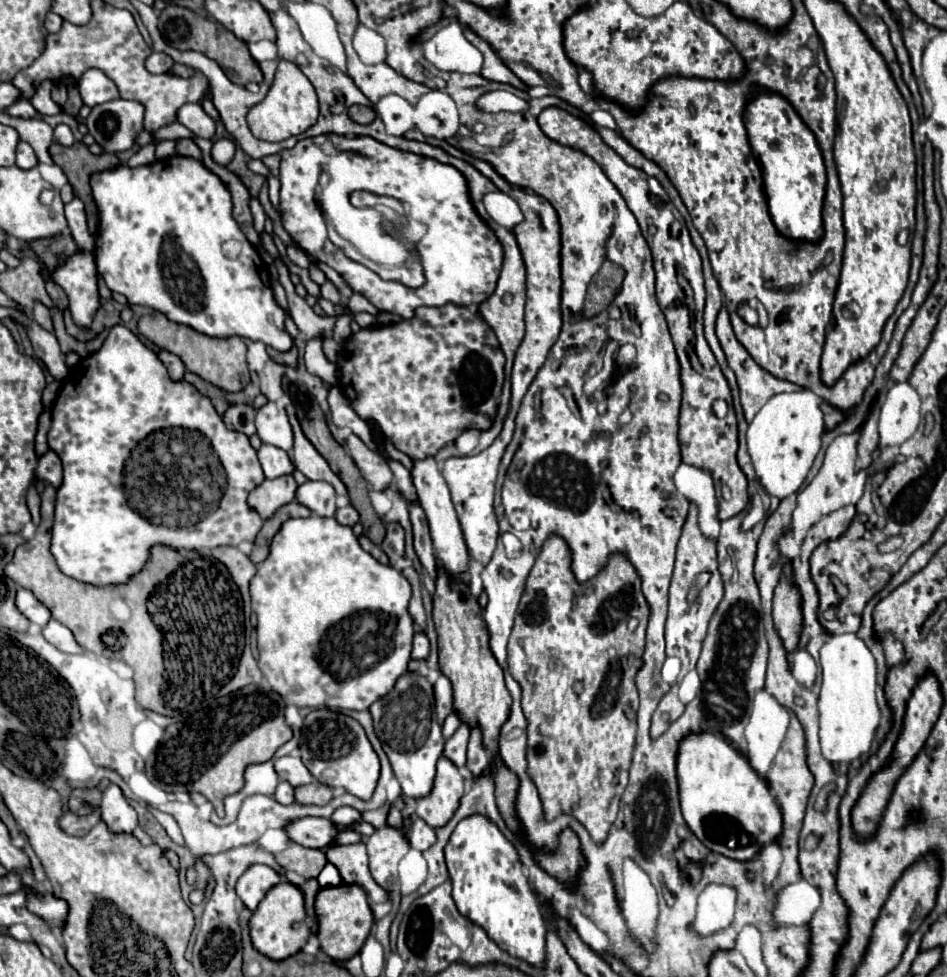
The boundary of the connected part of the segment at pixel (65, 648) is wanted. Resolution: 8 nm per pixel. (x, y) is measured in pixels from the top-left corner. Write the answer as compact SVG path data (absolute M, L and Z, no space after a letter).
M53 618L49 620L47 626L42 628L42 636L50 644L54 644L56 648L60 648L62 652L70 652L70 654L82 652L82 648L78 648L78 642L74 640L72 632Z

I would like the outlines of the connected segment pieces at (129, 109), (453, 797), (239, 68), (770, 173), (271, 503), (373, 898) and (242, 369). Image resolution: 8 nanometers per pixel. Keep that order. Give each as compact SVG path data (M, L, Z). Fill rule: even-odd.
M116 98L100 106L94 106L90 116L86 118L86 126L88 126L88 132L94 136L94 140L104 148L104 152L114 154L114 152L128 150L134 144L136 134L142 130L142 118L144 118L144 106L140 102Z
M440 758L432 794L416 800L416 814L432 828L444 826L458 808L458 800L464 794L464 780L448 758Z
M166 6L160 14L160 22L158 22L158 30L162 32L164 40L178 48L178 50L196 50L196 52L202 52L206 54L208 58L216 60L218 66L224 70L224 74L244 86L248 82L262 82L262 72L258 68L258 64L252 60L246 44L242 40L238 40L232 32L228 32L224 26L220 26L218 22L214 20L208 20L208 18L200 18L198 14L194 14L192 10L188 8L180 8L180 6Z
M758 90L744 114L752 152L762 168L770 218L788 240L820 242L824 236L822 208L826 198L826 170L812 130L800 120L790 102L778 94Z
M290 474L274 478L274 480L264 480L258 488L254 488L250 492L248 504L262 518L270 518L280 506L284 506L284 504L294 500L296 488L298 488L298 484Z
M364 842L328 848L326 858L330 864L334 864L338 868L342 882L362 886L368 892L370 902L384 902L386 900L386 896L388 896L386 890L382 890L370 876Z
M160 312L142 316L138 320L138 330L150 342L154 342L158 348L164 348L164 350L176 354L190 372L202 376L204 380L212 382L214 386L218 386L226 392L238 392L238 390L246 388L246 384L250 382L250 372L248 372L248 364L246 364L246 344L238 336L212 338L212 336L206 336L206 334L192 330L190 326L170 322Z

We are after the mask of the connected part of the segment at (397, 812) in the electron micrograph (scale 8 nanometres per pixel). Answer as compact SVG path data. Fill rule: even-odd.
M398 798L398 800L394 800L394 802L390 804L388 818L386 818L388 826L392 826L392 828L400 828L400 830L404 830L404 832L406 832L406 816L402 814L402 812L404 812L404 808L406 808L406 804L404 804L404 800L402 800L402 798Z

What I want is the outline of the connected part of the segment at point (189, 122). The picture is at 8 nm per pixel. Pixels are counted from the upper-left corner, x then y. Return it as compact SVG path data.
M188 104L182 106L176 114L176 120L184 124L188 130L192 130L200 138L212 138L216 130L216 122L202 110L200 104Z

